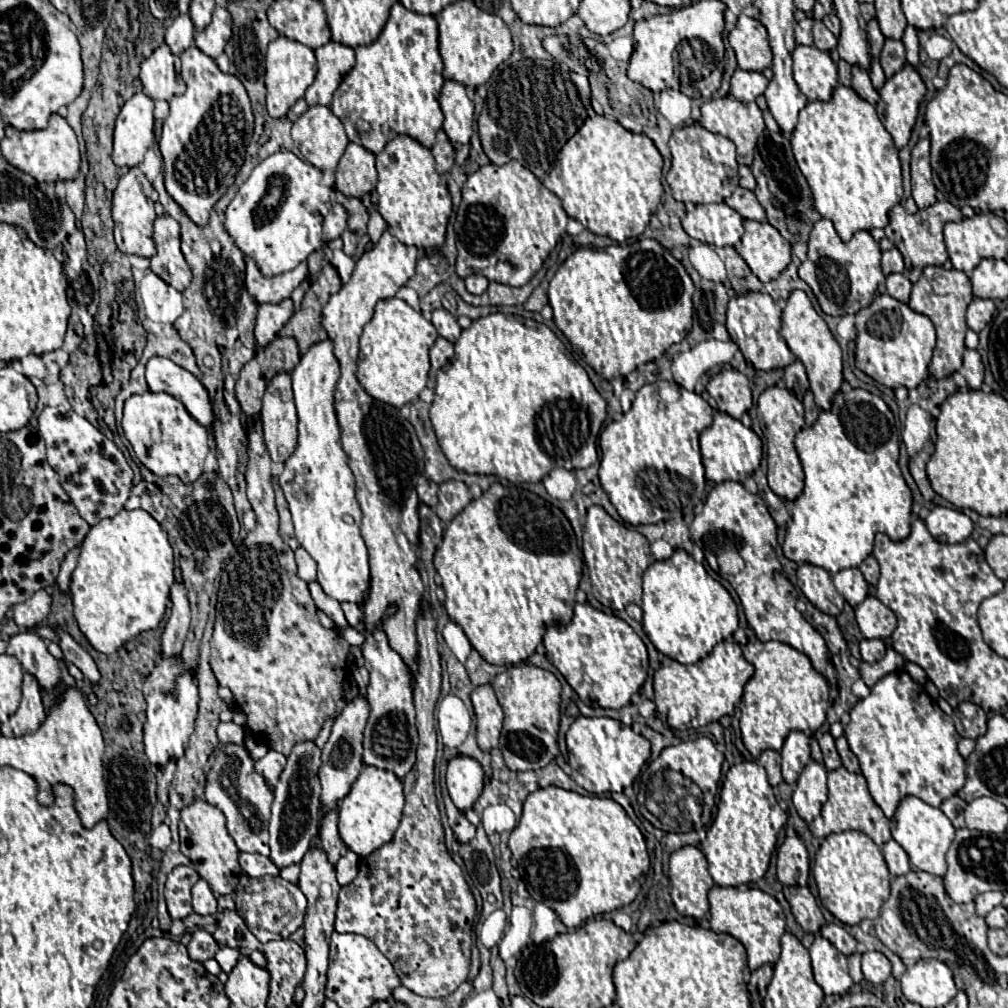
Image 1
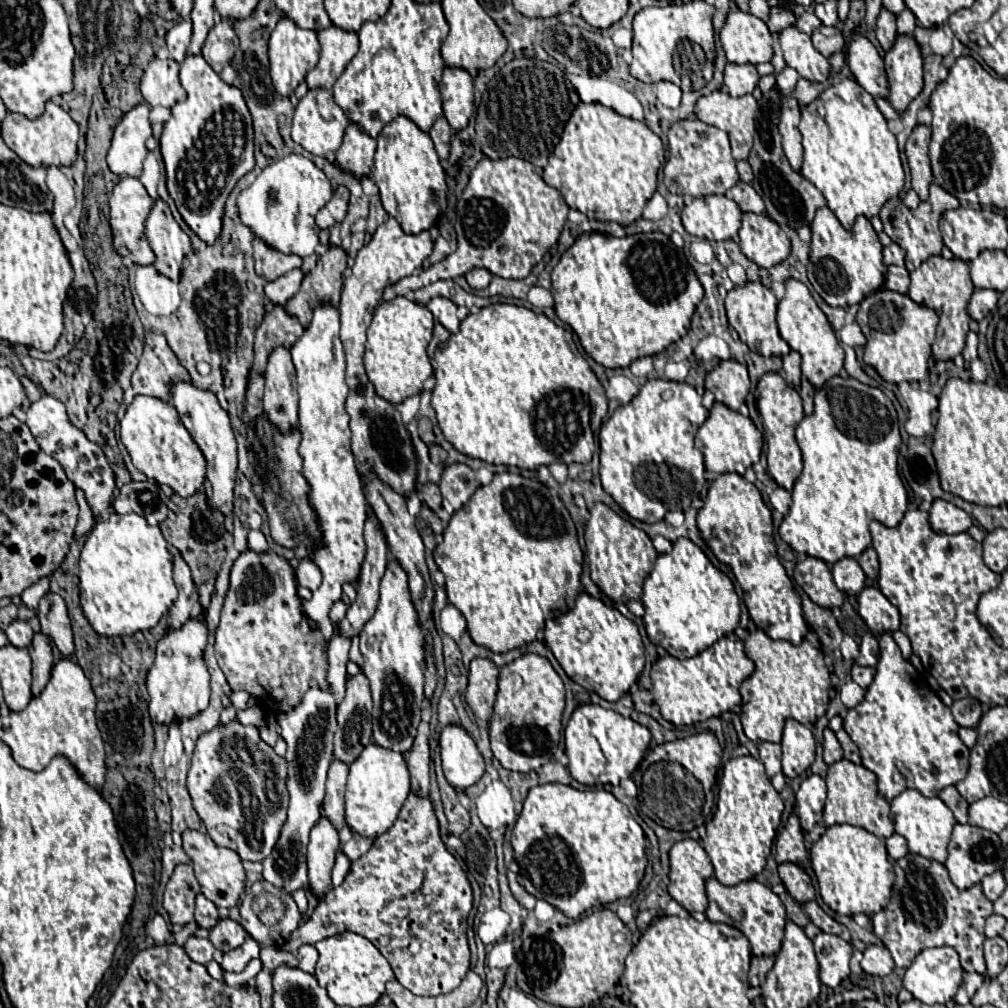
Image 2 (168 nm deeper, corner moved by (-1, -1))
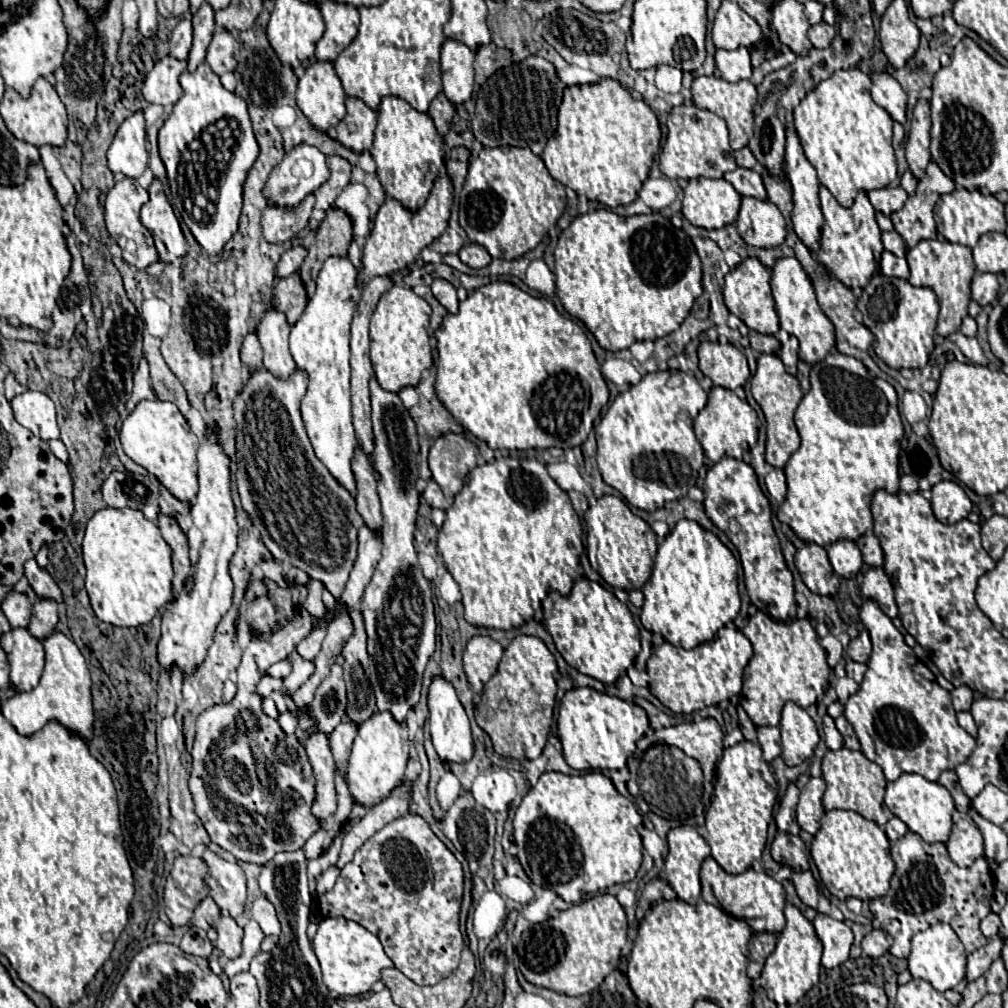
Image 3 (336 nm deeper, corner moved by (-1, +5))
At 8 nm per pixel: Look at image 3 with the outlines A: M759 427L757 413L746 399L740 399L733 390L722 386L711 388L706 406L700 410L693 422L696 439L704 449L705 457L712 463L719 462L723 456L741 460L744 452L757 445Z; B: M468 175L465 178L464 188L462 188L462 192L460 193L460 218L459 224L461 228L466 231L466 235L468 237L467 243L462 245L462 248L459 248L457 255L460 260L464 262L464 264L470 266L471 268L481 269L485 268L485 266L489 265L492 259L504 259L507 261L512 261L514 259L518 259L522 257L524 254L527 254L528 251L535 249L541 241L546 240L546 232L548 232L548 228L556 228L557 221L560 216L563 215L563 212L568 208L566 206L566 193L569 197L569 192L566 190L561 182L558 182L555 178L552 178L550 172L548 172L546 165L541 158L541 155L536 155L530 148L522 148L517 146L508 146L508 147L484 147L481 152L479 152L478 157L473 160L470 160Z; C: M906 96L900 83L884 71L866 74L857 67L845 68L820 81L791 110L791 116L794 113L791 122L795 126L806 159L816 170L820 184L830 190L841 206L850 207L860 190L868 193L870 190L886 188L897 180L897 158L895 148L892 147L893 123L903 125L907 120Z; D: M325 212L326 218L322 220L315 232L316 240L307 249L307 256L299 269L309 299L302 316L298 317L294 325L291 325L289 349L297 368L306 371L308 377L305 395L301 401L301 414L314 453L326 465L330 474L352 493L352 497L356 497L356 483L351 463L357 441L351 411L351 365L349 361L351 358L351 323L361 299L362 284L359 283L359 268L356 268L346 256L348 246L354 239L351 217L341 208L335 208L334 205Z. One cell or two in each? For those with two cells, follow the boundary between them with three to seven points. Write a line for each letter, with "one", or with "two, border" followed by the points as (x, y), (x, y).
A: one
B: two, border (468, 241), (473, 240), (479, 243), (492, 258)
C: two, border (871, 73), (871, 97), (893, 122)
D: two, border (345, 256), (329, 255), (323, 261), (315, 277), (314, 291), (309, 297)

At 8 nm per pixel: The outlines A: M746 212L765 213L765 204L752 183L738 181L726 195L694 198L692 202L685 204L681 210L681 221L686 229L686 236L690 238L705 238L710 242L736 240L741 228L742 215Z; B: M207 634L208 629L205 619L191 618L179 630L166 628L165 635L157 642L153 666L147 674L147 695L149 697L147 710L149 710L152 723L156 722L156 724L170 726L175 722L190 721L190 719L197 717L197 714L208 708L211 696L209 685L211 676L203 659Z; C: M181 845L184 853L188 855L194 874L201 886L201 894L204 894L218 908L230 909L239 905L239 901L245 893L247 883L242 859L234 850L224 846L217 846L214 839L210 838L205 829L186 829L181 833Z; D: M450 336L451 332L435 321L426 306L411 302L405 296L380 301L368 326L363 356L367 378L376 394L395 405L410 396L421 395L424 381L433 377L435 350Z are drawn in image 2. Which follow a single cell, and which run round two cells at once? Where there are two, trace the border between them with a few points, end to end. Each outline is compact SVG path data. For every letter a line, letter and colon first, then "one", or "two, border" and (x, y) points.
A: two, border (724, 195), (731, 199), (742, 213)
B: one
C: one
D: two, border (436, 322), (433, 325), (432, 336), (426, 349), (427, 356), (431, 360)

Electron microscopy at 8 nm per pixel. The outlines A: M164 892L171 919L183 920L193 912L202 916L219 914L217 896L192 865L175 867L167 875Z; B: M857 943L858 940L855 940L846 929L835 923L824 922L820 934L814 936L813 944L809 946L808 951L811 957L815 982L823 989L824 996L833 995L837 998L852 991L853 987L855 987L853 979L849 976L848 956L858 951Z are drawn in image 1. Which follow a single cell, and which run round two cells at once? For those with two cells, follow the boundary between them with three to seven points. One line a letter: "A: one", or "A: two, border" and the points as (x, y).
A: two, border (199, 878), (190, 889), (191, 908), (194, 911)
B: two, border (820, 934), (834, 946), (847, 956)

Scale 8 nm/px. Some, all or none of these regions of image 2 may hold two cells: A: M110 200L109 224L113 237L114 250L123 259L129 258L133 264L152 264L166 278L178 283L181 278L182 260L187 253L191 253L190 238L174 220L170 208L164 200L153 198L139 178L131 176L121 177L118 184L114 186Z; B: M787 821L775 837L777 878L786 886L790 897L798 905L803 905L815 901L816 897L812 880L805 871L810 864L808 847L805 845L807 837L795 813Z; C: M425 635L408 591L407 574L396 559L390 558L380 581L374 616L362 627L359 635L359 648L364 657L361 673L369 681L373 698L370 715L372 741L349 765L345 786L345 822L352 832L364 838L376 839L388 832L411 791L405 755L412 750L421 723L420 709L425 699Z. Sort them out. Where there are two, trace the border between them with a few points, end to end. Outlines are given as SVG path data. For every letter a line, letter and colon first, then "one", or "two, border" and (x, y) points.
A: two, border (154, 201), (144, 221), (144, 234), (154, 255), (153, 263)
B: two, border (778, 865), (790, 862), (804, 869)
C: two, border (373, 740), (376, 745), (392, 749), (404, 755)

